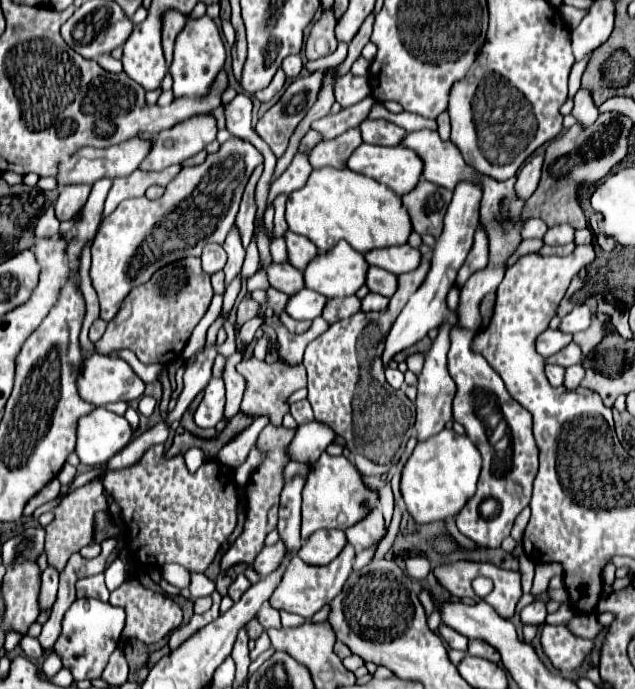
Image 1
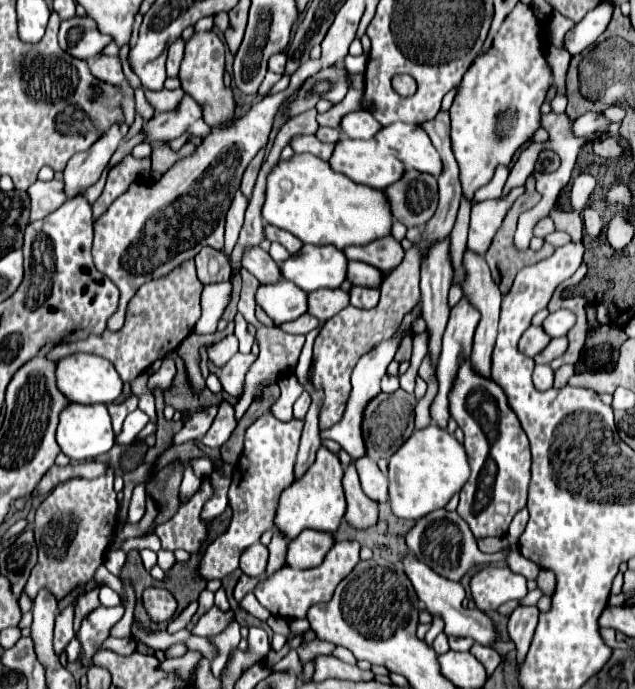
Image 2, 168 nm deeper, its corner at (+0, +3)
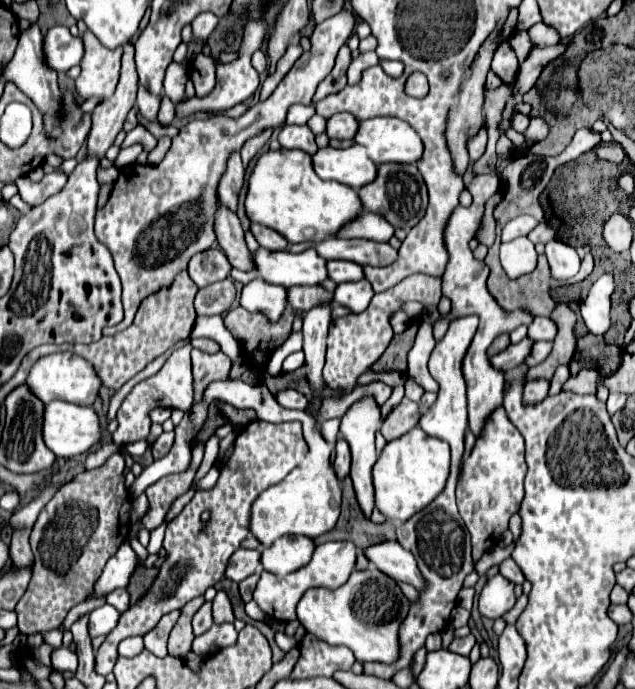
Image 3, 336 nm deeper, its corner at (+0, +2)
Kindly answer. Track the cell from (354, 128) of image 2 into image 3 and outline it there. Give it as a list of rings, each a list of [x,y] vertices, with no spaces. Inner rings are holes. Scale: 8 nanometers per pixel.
[[[348,112],[336,114],[336,116],[326,120],[326,134],[328,134],[328,138],[340,138],[340,140],[354,138],[356,130],[358,130],[358,122]]]

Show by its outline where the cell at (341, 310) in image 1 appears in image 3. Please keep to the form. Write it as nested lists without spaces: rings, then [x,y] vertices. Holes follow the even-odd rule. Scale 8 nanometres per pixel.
[[[314,286],[314,288],[288,288],[286,290],[288,294],[288,304],[294,308],[294,310],[310,310],[322,302],[332,302],[332,294],[326,292],[324,288],[320,286]]]

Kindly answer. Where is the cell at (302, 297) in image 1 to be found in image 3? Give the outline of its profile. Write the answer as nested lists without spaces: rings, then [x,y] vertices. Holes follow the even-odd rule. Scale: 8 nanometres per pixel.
[[[254,278],[252,282],[244,284],[240,294],[240,306],[250,312],[262,312],[272,322],[276,322],[282,316],[282,312],[288,308],[286,288],[268,284],[262,278]]]

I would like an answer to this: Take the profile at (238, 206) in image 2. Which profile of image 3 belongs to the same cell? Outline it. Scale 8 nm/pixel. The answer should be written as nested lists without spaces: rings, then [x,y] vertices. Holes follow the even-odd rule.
[[[232,152],[230,160],[226,162],[226,172],[222,174],[222,180],[218,182],[218,196],[224,206],[236,212],[238,194],[244,186],[244,166],[240,160],[240,152]]]

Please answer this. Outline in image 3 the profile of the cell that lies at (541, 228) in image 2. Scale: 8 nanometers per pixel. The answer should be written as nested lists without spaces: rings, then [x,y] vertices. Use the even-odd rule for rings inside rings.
[[[518,216],[518,218],[512,218],[504,230],[502,230],[502,242],[510,242],[518,236],[526,236],[538,222],[532,218],[532,216]]]

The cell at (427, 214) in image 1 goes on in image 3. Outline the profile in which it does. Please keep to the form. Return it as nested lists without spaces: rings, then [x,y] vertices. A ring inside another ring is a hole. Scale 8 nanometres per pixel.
[[[382,164],[378,166],[378,176],[362,186],[358,190],[358,196],[362,200],[362,208],[368,212],[376,212],[380,216],[384,216],[394,228],[404,228],[410,230],[414,228],[428,206],[428,192],[426,192],[426,184],[416,168],[416,164]]]

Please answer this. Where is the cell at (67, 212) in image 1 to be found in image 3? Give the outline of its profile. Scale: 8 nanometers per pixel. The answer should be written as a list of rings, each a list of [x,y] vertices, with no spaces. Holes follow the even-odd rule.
[[[124,46],[120,82],[110,100],[98,104],[92,110],[92,130],[88,134],[88,152],[104,158],[106,150],[112,146],[116,134],[122,130],[126,114],[132,110],[136,102],[138,74],[134,64],[134,46]]]

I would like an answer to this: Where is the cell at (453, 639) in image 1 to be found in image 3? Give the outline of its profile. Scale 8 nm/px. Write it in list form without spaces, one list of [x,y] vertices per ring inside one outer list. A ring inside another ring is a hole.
[[[468,634],[468,636],[464,636],[464,638],[456,638],[456,640],[452,640],[452,644],[448,646],[448,650],[450,650],[450,652],[456,652],[456,654],[462,654],[462,656],[468,656],[470,650],[474,648],[474,644],[476,644],[474,636]]]

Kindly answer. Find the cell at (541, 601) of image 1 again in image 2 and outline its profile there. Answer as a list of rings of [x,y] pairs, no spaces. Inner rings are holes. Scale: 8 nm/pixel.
[[[528,605],[516,607],[514,613],[510,615],[508,635],[516,643],[518,661],[520,663],[524,661],[524,657],[528,653],[528,647],[530,647],[530,641],[532,641],[532,635],[534,635],[534,629],[538,625],[538,615],[540,615],[538,607],[528,607]]]

